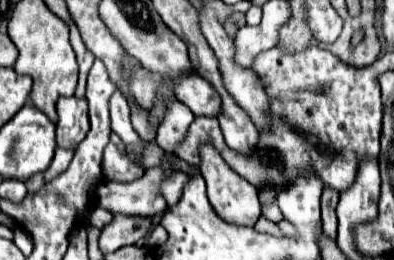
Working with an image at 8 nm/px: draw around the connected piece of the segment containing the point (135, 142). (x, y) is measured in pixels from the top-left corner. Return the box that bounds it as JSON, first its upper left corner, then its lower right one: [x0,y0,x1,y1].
[110,91,144,153]

